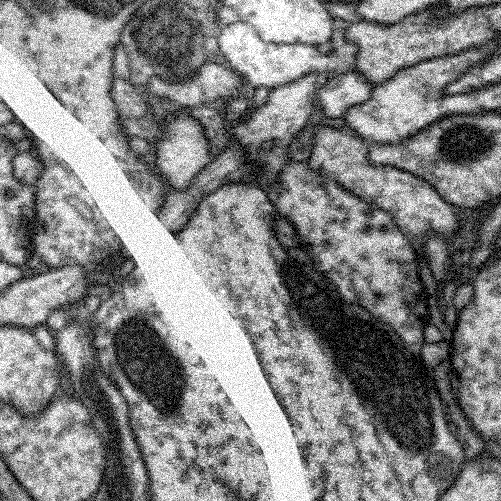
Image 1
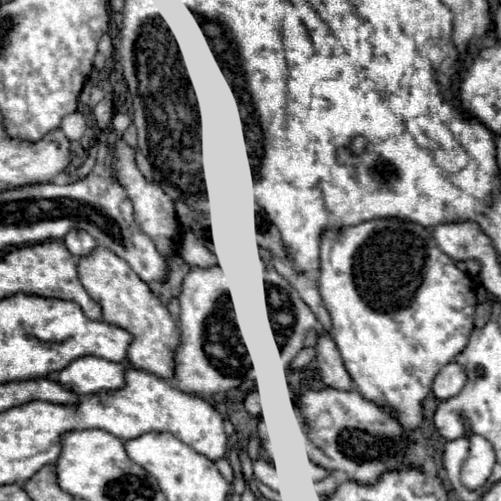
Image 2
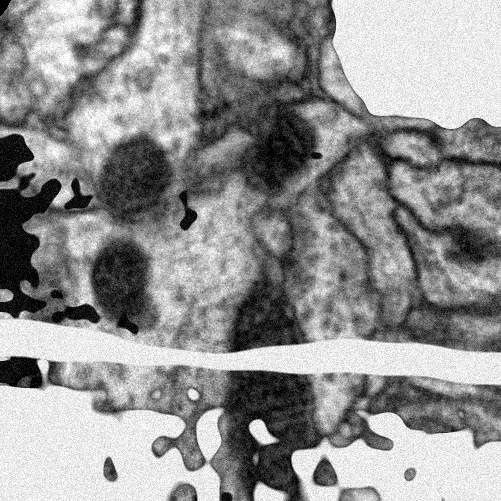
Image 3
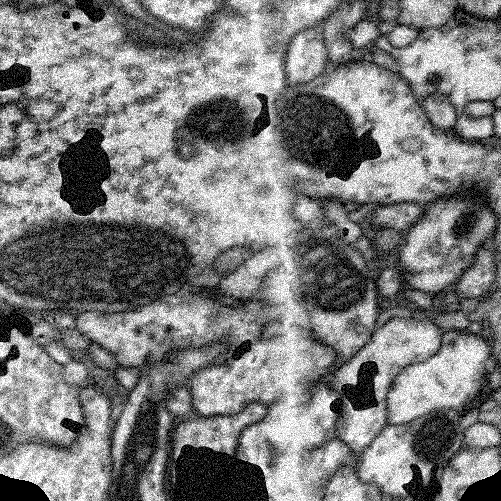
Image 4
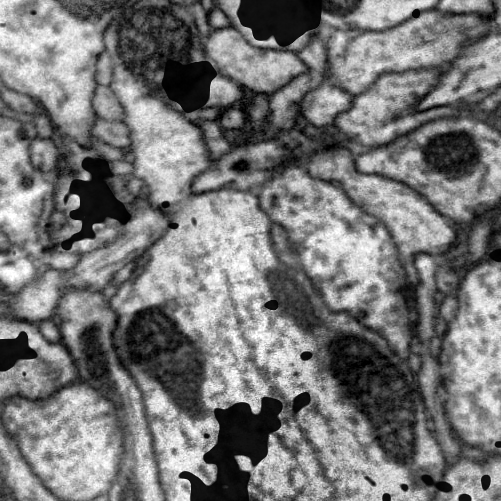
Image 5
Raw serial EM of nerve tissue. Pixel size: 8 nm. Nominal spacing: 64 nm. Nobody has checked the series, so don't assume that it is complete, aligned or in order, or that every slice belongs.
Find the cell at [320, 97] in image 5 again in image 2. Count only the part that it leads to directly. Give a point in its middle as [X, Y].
[87, 374]

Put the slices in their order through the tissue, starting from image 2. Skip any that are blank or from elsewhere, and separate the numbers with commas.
2, 4, 3, 1, 5

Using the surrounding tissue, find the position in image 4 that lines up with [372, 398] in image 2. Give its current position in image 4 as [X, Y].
[429, 190]

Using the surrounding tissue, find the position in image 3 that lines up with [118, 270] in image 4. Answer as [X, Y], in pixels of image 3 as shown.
[270, 393]

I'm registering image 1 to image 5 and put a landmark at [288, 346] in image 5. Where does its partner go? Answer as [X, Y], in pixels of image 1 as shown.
[303, 337]

